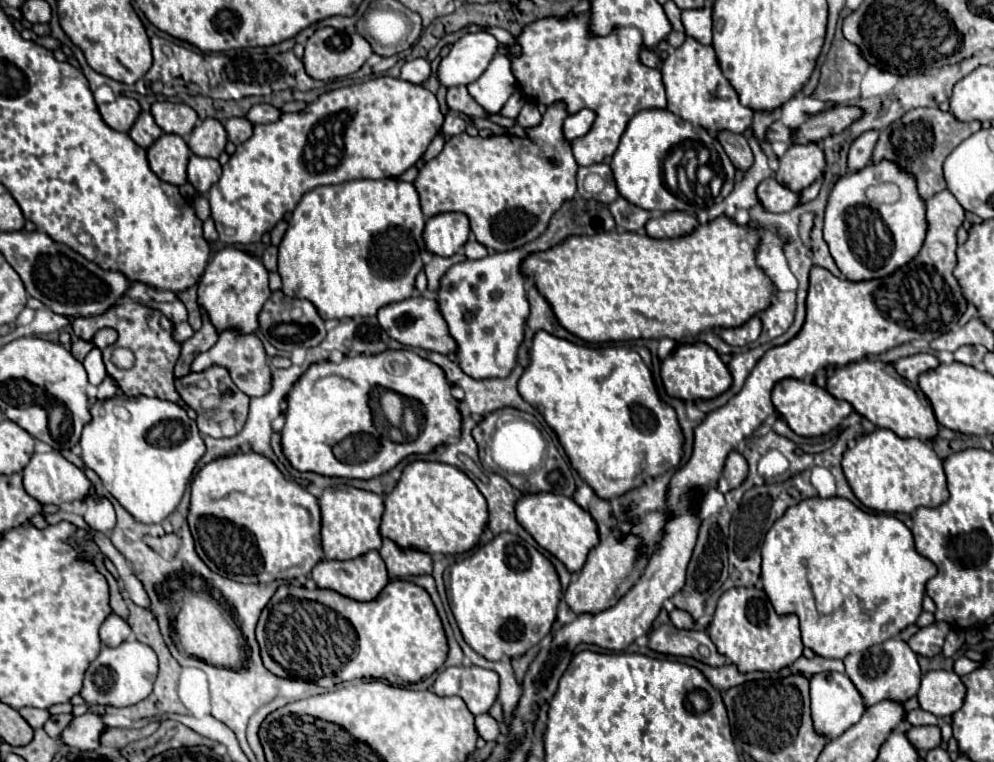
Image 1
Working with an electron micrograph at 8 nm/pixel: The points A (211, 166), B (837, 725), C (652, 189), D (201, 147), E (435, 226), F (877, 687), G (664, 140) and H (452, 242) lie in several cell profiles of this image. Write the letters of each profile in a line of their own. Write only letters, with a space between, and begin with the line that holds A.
A
B
C G
D
E H
F

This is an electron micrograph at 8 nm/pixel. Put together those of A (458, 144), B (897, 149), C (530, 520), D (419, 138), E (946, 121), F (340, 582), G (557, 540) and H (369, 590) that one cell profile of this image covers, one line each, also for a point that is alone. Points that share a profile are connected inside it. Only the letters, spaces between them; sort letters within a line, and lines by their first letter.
A
B E
C G
D
F H

